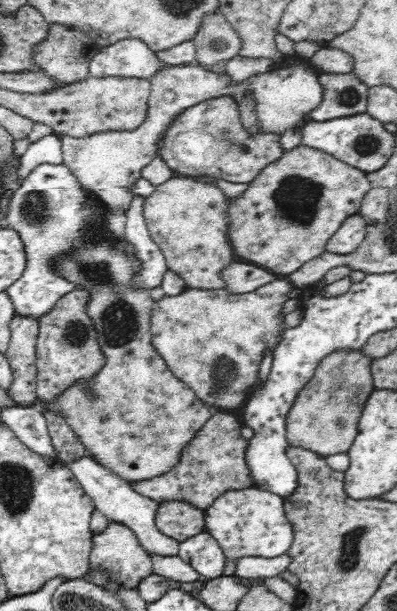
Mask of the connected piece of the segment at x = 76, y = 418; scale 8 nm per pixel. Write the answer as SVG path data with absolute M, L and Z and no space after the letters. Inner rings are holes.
M102 225L84 241L84 245L56 257L52 263L56 277L70 281L76 285L76 289L88 291L86 315L94 321L102 353L106 355L106 367L98 371L90 383L76 383L72 389L66 389L66 393L62 393L62 397L58 397L58 401L52 405L52 411L66 417L70 429L74 429L96 463L114 471L124 481L142 481L174 469L182 449L190 443L198 429L202 429L202 425L214 417L214 409L204 405L200 397L168 369L166 361L156 351L150 331L156 301L150 297L150 289L136 289L132 285L132 279L142 273L144 263L122 245L124 241L118 241L114 233Z

